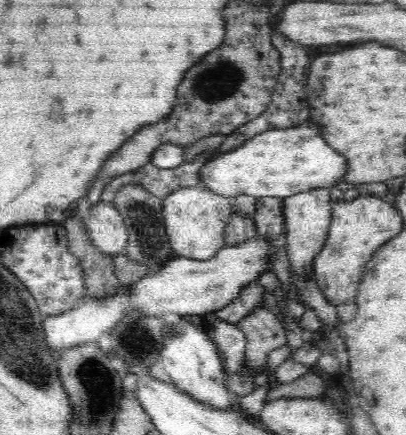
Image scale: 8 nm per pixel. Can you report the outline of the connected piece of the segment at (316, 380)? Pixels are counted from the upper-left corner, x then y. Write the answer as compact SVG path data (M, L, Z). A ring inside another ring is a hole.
M311 372L291 383L279 383L274 374L271 374L268 376L268 383L271 390L267 393L266 401L281 398L316 398L328 390L323 378Z

